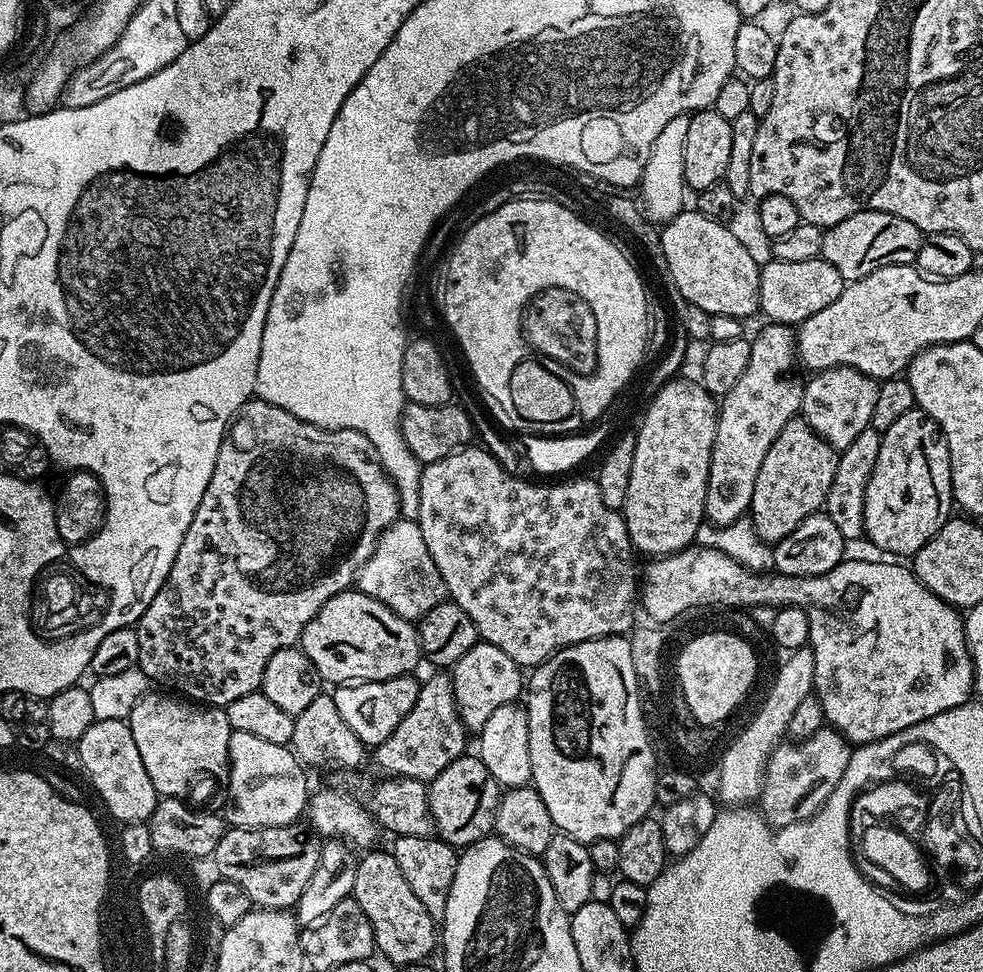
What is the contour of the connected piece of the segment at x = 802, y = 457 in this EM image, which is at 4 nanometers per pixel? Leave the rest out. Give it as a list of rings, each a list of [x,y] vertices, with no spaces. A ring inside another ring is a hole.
[[[802,418],[786,422],[774,438],[774,446],[766,450],[766,458],[762,467],[758,470],[758,478],[754,482],[754,498],[750,509],[750,519],[754,530],[770,545],[776,545],[790,530],[795,530],[798,522],[802,522],[807,516],[821,511],[824,507],[826,494],[830,494],[830,482],[834,482],[834,470],[838,459],[837,449],[831,448],[824,439],[819,436]]]

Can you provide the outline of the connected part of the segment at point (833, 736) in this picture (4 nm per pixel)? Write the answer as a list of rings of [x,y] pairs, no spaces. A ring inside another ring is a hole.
[[[831,726],[818,729],[805,740],[780,743],[770,754],[764,771],[764,785],[758,801],[764,819],[773,829],[778,829],[814,816],[841,781],[852,751],[848,741]]]

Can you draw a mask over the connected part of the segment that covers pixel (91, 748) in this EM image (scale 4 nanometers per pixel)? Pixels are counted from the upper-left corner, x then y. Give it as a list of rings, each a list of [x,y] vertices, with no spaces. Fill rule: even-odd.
[[[95,720],[82,734],[74,751],[80,755],[80,764],[88,775],[94,791],[100,795],[102,803],[114,819],[124,824],[142,824],[151,821],[158,794],[150,774],[146,774],[146,765],[142,763],[142,754],[134,742],[134,734],[127,720]]]

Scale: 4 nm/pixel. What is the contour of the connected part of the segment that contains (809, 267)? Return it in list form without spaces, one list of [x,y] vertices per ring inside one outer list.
[[[775,258],[769,259],[769,264],[766,263],[760,269],[760,281],[758,282],[758,298],[760,299],[759,311],[764,312],[764,320],[774,324],[786,324],[789,326],[798,326],[806,318],[810,318],[814,314],[818,314],[818,310],[826,310],[826,306],[830,306],[830,302],[834,302],[834,298],[838,298],[842,294],[846,281],[842,278],[842,274],[838,274],[838,270],[834,270],[834,266],[830,266],[830,262],[826,262],[823,258],[807,260],[806,262],[786,262]]]

